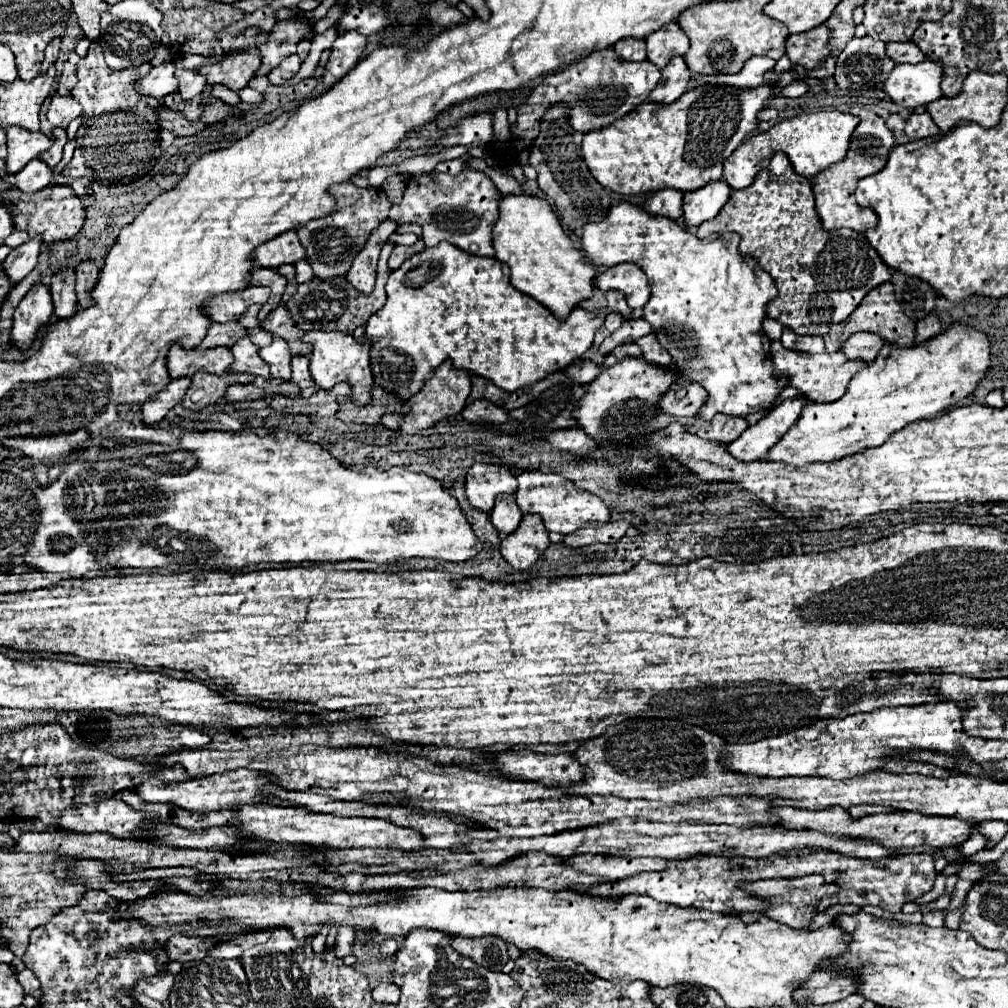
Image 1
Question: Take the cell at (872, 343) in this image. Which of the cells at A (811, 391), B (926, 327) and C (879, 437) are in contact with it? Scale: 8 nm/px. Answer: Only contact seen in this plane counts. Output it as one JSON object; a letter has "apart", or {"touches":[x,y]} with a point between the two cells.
{"A":{"touches":[852,358]},"B":"apart","C":{"touches":[878,354]}}

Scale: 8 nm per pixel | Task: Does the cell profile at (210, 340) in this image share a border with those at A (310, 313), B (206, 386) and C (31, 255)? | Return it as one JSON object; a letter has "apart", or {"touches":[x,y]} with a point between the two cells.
{"A":"apart","B":"apart","C":"apart"}

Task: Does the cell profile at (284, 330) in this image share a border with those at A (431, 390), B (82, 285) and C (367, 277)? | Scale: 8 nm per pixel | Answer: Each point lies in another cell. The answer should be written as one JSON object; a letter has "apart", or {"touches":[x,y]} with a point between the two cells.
{"A":"apart","B":"apart","C":"apart"}

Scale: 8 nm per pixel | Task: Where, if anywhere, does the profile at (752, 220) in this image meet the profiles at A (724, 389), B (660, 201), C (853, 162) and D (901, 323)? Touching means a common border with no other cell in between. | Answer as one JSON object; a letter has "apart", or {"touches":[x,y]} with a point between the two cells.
{"A":{"touches":[745,256]},"B":"apart","C":{"touches":[821,219]},"D":{"touches":[859,304]}}

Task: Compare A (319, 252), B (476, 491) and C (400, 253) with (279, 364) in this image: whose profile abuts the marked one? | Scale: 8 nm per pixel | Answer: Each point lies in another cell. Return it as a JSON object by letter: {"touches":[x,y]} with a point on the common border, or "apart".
{"A":"apart","B":"apart","C":"apart"}

